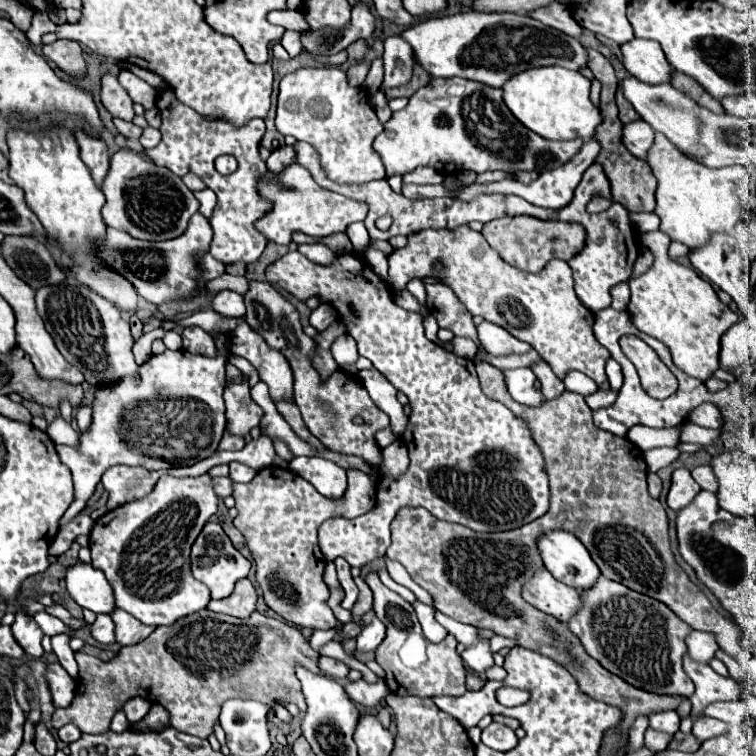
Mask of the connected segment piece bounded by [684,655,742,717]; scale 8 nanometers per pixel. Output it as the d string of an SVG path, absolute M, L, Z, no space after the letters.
M684 657L684 669L690 675L690 679L696 685L692 699L692 713L704 715L704 709L710 703L716 701L734 701L742 695L742 687L732 677L718 675L710 665L698 665L696 661L690 661L690 657Z

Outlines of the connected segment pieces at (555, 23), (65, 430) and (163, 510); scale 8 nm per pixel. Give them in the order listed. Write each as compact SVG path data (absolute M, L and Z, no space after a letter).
M554 3L554 5L548 5L546 9L536 9L536 11L530 11L530 17L542 21L544 25L548 27L554 27L574 39L580 39L584 29L576 23L576 19L572 17L570 9L564 5L564 3Z
M58 417L54 423L50 423L46 433L52 437L54 443L64 443L64 445L70 445L70 447L78 447L80 445L78 433L62 417Z
M162 475L154 491L142 501L132 501L130 505L116 507L102 515L94 523L90 533L92 565L106 573L106 579L114 589L116 607L128 611L138 621L152 627L170 625L180 617L202 611L210 601L210 591L190 573L190 547L202 531L204 523L216 513L216 509L218 497L210 485L210 475L200 475L192 479L176 479L170 475Z

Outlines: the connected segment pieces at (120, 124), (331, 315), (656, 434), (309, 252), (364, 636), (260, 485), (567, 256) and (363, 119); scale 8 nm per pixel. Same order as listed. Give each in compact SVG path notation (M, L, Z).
M114 119L114 125L128 139L140 139L140 135L142 135L142 129L138 125L134 125L134 123L128 123L128 121L122 121L122 119Z
M321 303L310 315L310 325L316 327L318 331L324 331L334 319L338 317L338 311L326 303Z
M634 425L628 431L628 439L638 445L642 451L646 449L654 449L654 447L664 447L664 445L678 445L678 429L654 429L654 427L646 427L646 425Z
M314 243L314 245L298 245L298 251L304 257L308 257L310 261L318 263L318 265L332 265L338 259L338 255L334 251L330 251L326 245L318 245L318 243Z
M374 619L368 627L362 629L362 633L356 637L356 651L374 651L386 635L386 627L380 619Z
M266 467L250 483L234 483L238 515L234 525L246 537L256 561L256 581L262 587L266 605L286 621L308 629L332 629L336 617L328 607L330 591L322 579L326 559L318 549L318 527L336 515L354 519L376 505L376 491L370 477L360 469L346 469L348 487L340 499L328 499L304 481L298 473L282 467Z
M514 215L514 217L500 217L484 225L482 235L490 243L492 249L500 253L500 257L526 271L526 273L538 273L550 259L562 259L570 261L574 255L582 251L582 245L586 241L586 229L580 223L566 223L566 221L542 221L530 215Z
M308 67L286 75L280 81L276 129L298 141L310 143L318 155L326 177L334 183L368 183L384 177L384 165L372 149L372 141L382 133L368 93L362 87L350 87L340 69Z

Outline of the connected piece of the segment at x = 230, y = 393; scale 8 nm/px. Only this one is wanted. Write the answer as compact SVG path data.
M230 361L226 363L226 375L228 375L228 387L224 391L224 401L226 401L226 431L238 437L246 437L252 427L258 425L262 417L262 409L252 401L248 395L248 381L236 383L242 375L238 367L234 367Z

